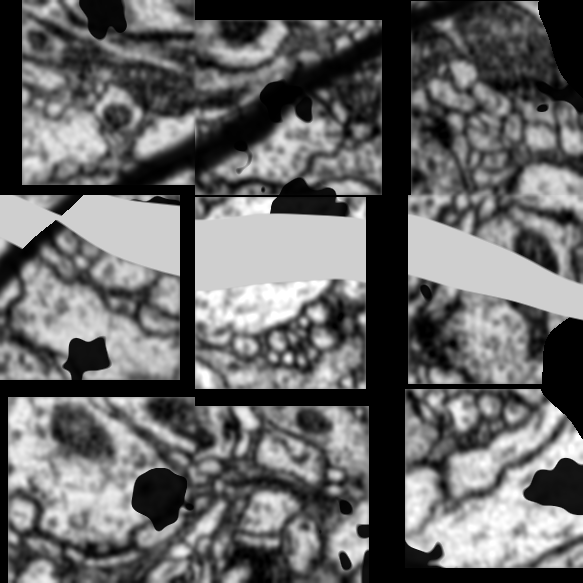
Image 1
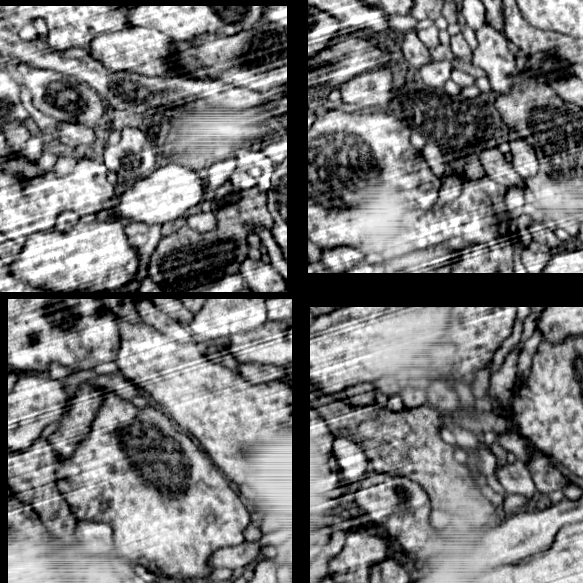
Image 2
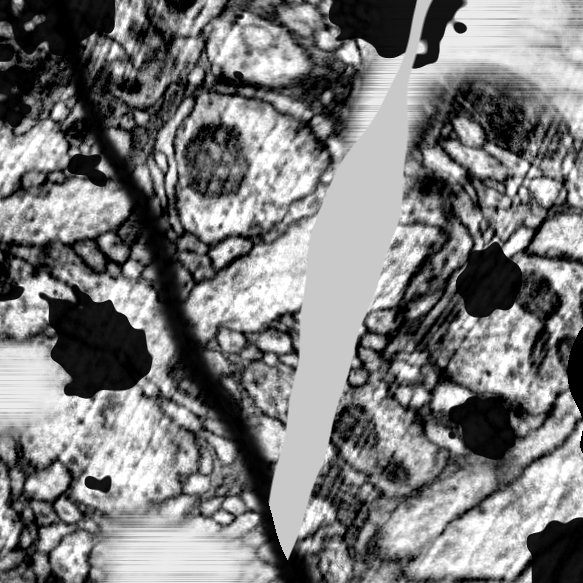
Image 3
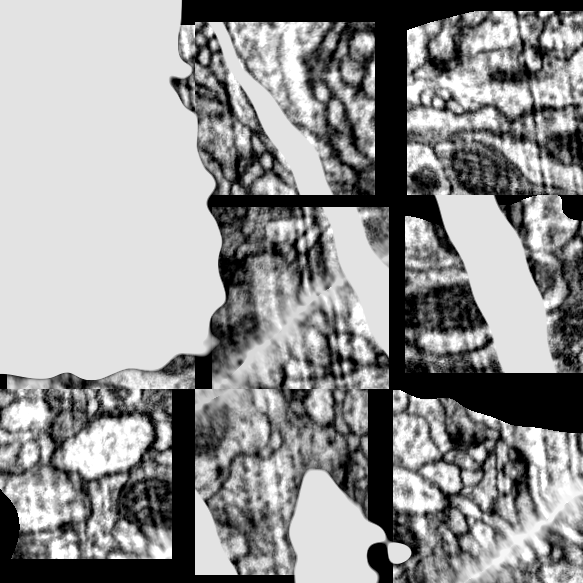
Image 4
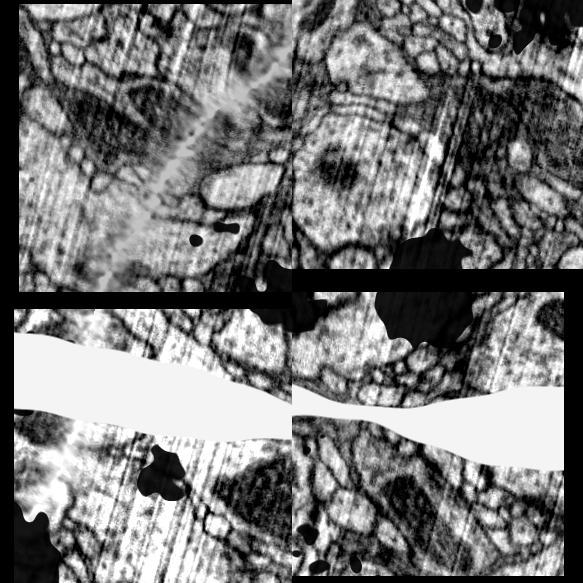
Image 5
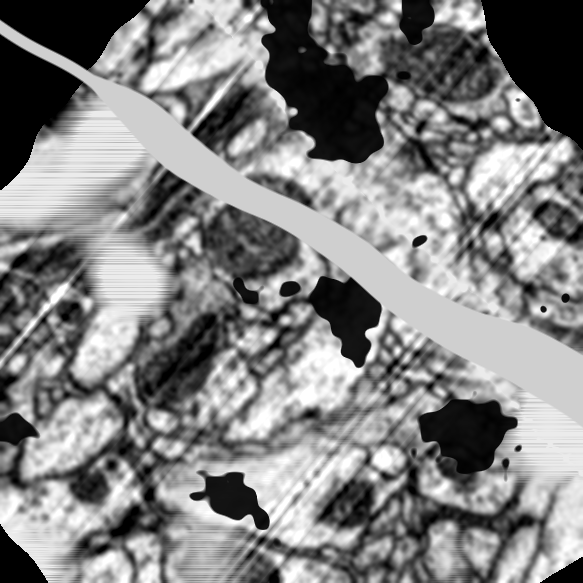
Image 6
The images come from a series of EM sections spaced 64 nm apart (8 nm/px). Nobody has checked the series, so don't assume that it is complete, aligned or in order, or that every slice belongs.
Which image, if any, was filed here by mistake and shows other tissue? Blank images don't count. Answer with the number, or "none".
none

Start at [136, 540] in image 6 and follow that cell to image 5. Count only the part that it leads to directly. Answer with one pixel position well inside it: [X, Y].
[89, 545]

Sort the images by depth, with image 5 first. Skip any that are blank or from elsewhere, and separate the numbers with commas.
5, 3, 1, 2, 6, 4

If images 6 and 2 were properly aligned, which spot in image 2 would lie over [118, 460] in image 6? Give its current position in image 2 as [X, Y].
[109, 308]

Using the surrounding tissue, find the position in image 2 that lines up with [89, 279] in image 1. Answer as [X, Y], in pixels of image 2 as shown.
[186, 332]

